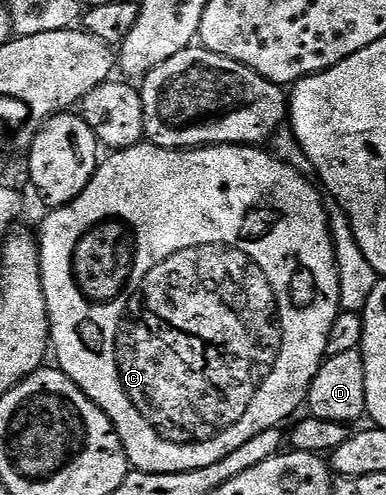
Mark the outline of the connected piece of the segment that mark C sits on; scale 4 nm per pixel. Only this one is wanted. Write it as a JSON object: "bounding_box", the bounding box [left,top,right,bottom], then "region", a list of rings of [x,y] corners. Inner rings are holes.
{"bounding_box":[38,144,342,474],"region":[[[141,144],[141,145],[138,145],[138,146],[135,146],[135,147],[134,147],[134,148],[130,148],[130,149],[129,149],[129,150],[117,150],[117,151],[115,151],[115,152],[112,152],[112,153],[109,153],[109,154],[108,154],[108,155],[107,155],[107,156],[108,156],[108,157],[109,157],[109,158],[108,158],[108,159],[106,159],[106,157],[105,157],[105,158],[104,158],[104,159],[103,159],[103,161],[101,161],[101,162],[100,162],[100,163],[99,163],[99,166],[98,166],[98,167],[97,167],[97,169],[96,169],[96,174],[95,174],[95,175],[94,175],[94,176],[93,176],[93,178],[92,178],[92,179],[91,179],[91,180],[90,180],[90,182],[89,182],[89,184],[88,184],[88,186],[87,186],[87,188],[85,188],[85,190],[84,190],[84,191],[82,191],[82,193],[81,193],[81,194],[80,194],[80,195],[79,195],[79,196],[77,196],[77,198],[76,198],[76,199],[74,199],[74,200],[73,200],[73,201],[72,201],[72,202],[71,202],[71,203],[69,203],[69,204],[68,204],[68,205],[66,205],[66,206],[63,206],[63,207],[61,207],[61,208],[60,208],[60,209],[49,209],[49,210],[48,210],[48,211],[47,211],[47,213],[46,213],[46,214],[48,214],[48,215],[46,215],[46,216],[45,216],[45,218],[44,218],[44,219],[42,219],[42,220],[41,220],[41,222],[40,222],[40,230],[39,230],[39,229],[38,229],[38,241],[39,241],[39,244],[40,244],[40,275],[41,275],[41,276],[42,276],[42,292],[43,292],[43,293],[44,293],[44,299],[45,299],[45,300],[46,300],[46,308],[47,308],[47,309],[48,309],[48,332],[49,332],[49,335],[50,335],[50,346],[51,346],[51,349],[52,349],[52,350],[53,350],[53,351],[54,351],[54,358],[55,358],[55,354],[56,354],[56,358],[57,358],[57,360],[58,360],[58,361],[60,361],[60,362],[57,362],[57,363],[58,363],[58,366],[59,366],[59,369],[61,369],[61,370],[63,370],[63,372],[64,372],[64,374],[65,374],[65,375],[66,375],[66,376],[67,376],[67,378],[68,378],[68,379],[69,379],[69,380],[70,380],[70,381],[71,381],[71,382],[73,382],[73,384],[75,384],[75,385],[76,385],[76,386],[77,386],[77,388],[78,388],[78,389],[80,389],[80,390],[81,390],[81,392],[83,392],[83,393],[84,393],[84,394],[85,394],[85,395],[86,395],[86,396],[87,396],[87,398],[89,398],[89,400],[91,400],[91,402],[93,402],[93,404],[94,404],[94,405],[95,405],[95,406],[96,406],[96,407],[98,407],[98,408],[99,408],[99,410],[101,410],[101,411],[102,411],[102,413],[104,413],[104,414],[105,414],[105,415],[106,415],[106,417],[108,417],[108,418],[109,418],[109,419],[110,419],[110,420],[111,420],[111,421],[112,421],[112,426],[113,426],[113,427],[114,427],[114,429],[116,429],[116,435],[118,435],[118,437],[119,437],[119,438],[120,438],[120,443],[121,443],[121,444],[122,444],[122,445],[123,445],[123,446],[124,446],[124,451],[125,451],[125,452],[126,452],[126,456],[127,456],[127,457],[128,457],[128,465],[129,465],[129,467],[131,467],[131,469],[132,469],[132,470],[133,470],[133,471],[136,471],[136,472],[139,472],[139,473],[142,473],[142,474],[181,474],[181,473],[182,473],[182,472],[190,472],[190,471],[191,471],[191,470],[197,470],[197,469],[198,469],[198,468],[206,468],[206,467],[207,467],[207,466],[209,466],[209,465],[210,465],[210,464],[218,464],[218,463],[219,463],[219,462],[221,462],[221,460],[222,460],[222,459],[223,459],[223,458],[225,458],[225,457],[226,457],[226,456],[230,456],[230,452],[234,452],[234,451],[235,451],[235,450],[237,450],[237,449],[238,449],[238,448],[242,448],[242,444],[246,444],[246,440],[254,440],[254,436],[258,436],[258,432],[266,432],[266,431],[267,431],[267,430],[275,430],[275,429],[277,429],[277,427],[279,427],[279,426],[280,426],[280,425],[281,425],[281,424],[284,424],[284,423],[280,423],[280,422],[284,422],[284,421],[286,421],[286,420],[287,420],[287,418],[288,418],[288,417],[290,417],[290,416],[291,416],[291,414],[292,414],[292,413],[294,413],[294,412],[295,412],[295,410],[296,410],[296,409],[298,409],[298,408],[299,408],[299,406],[300,406],[300,409],[301,409],[301,407],[303,407],[303,406],[304,406],[304,405],[305,405],[305,402],[306,402],[306,399],[307,399],[307,396],[308,396],[308,389],[309,389],[309,388],[310,388],[310,384],[311,384],[311,383],[312,383],[312,381],[313,381],[313,380],[314,380],[314,376],[315,376],[315,375],[316,375],[316,373],[318,373],[318,372],[319,372],[319,371],[320,371],[320,365],[322,365],[322,364],[323,364],[323,362],[324,362],[324,359],[325,359],[325,357],[326,357],[326,355],[327,355],[327,352],[328,352],[328,337],[329,337],[329,336],[330,336],[330,328],[331,328],[331,327],[332,327],[332,325],[333,325],[333,324],[334,324],[334,320],[335,320],[335,319],[336,319],[336,317],[337,317],[337,316],[339,316],[339,315],[340,315],[340,313],[341,313],[341,312],[342,312],[342,311],[341,311],[341,308],[340,308],[340,289],[339,289],[339,288],[338,288],[338,268],[337,268],[337,267],[336,267],[336,247],[335,247],[335,246],[333,246],[333,244],[332,244],[332,233],[331,233],[331,232],[330,232],[330,231],[329,231],[329,230],[328,230],[328,212],[327,212],[327,209],[326,209],[326,202],[325,202],[325,199],[324,199],[324,198],[323,198],[323,197],[322,197],[322,194],[321,194],[321,191],[320,191],[320,190],[319,190],[319,189],[317,189],[317,187],[316,187],[316,186],[315,186],[315,185],[313,185],[313,186],[314,186],[314,187],[312,187],[312,186],[311,186],[311,184],[310,184],[310,183],[308,183],[308,181],[309,181],[309,179],[308,179],[308,178],[307,178],[307,177],[305,177],[305,175],[302,175],[302,174],[300,174],[300,173],[298,173],[298,172],[297,172],[297,170],[295,170],[295,169],[294,169],[294,168],[290,168],[290,167],[289,167],[289,166],[288,166],[288,165],[287,165],[287,164],[286,164],[286,163],[285,163],[285,162],[283,162],[283,161],[282,161],[282,160],[278,160],[278,159],[277,159],[277,158],[276,158],[276,156],[275,156],[275,154],[273,154],[273,153],[271,153],[271,152],[269,152],[269,151],[268,151],[268,150],[267,150],[267,149],[264,149],[264,148],[261,148],[261,147],[260,147],[260,146],[202,146],[202,147],[199,147],[199,148],[197,148],[197,149],[195,149],[195,150],[167,150],[167,149],[166,149],[166,148],[162,148],[162,147],[161,147],[161,146],[153,146],[153,145],[151,145],[151,144]]]}

